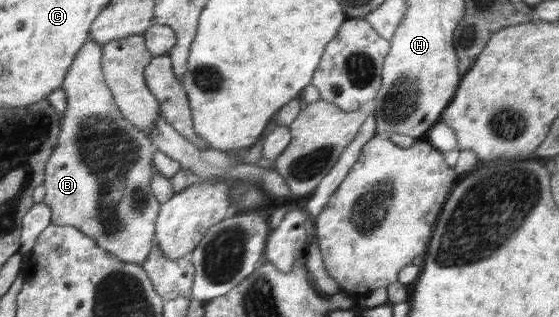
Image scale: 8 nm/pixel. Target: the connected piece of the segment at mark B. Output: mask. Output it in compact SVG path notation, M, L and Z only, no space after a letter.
M91 38L75 56L71 71L62 84L66 106L61 116L62 126L50 162L46 164L45 202L52 211L51 223L73 226L92 237L100 248L111 252L124 262L141 265L152 248L154 222L157 222L160 200L150 190L152 172L152 142L132 121L125 119L118 102L103 76L103 49Z

